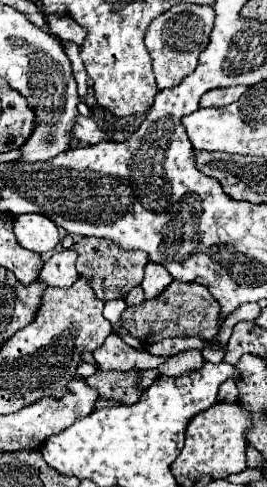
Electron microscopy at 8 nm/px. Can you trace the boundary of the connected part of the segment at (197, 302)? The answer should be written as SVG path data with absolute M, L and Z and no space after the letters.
M171 282L155 300L145 300L139 306L127 308L121 316L121 326L141 342L151 338L151 344L173 336L199 336L201 340L211 340L219 332L219 314L221 306L205 286Z

